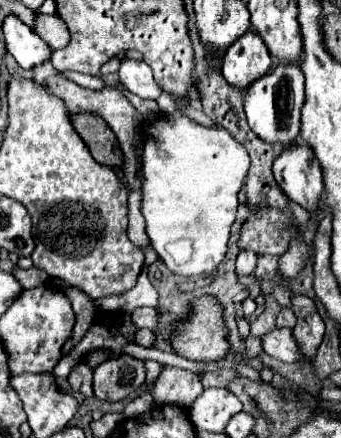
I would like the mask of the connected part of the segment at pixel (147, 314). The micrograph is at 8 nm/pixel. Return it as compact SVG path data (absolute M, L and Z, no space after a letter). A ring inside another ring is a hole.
M136 308L132 312L132 322L136 328L148 328L158 332L158 316L154 308Z

